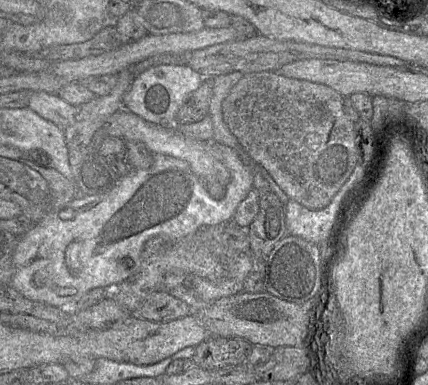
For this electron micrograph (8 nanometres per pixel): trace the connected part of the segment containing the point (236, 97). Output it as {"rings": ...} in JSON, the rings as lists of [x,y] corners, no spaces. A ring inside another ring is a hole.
{"rings":[[[278,72],[243,74],[222,102],[223,119],[245,155],[264,167],[289,199],[310,210],[326,207],[358,164],[354,123],[343,109],[343,96],[332,88],[287,78]]]}

